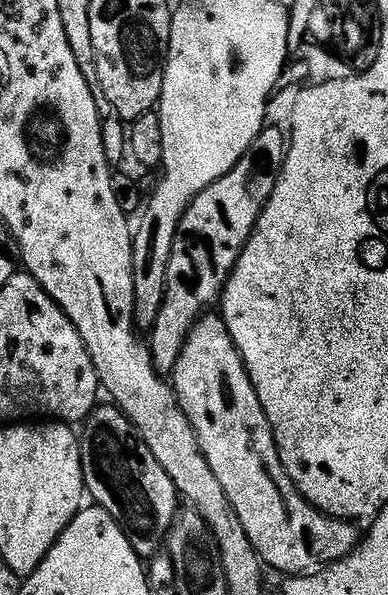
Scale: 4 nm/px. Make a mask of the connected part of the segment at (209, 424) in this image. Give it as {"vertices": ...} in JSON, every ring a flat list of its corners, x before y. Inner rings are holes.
{"vertices":[[210,315,199,316,188,334,172,373,172,387,178,395,182,412,198,435,198,445,208,466,212,466,212,474,216,474,220,486,224,486,224,494,228,494,228,502,236,518,240,518,240,526,244,526,244,534,248,534,267,569,275,568,278,572,286,572,285,574,309,574,342,560,358,547,360,532,358,536,354,529,357,527,349,520,336,520,333,516,326,516,298,493,292,478,288,478,280,462,264,406,260,406,260,398,252,386,252,378,244,366,242,355,232,342,232,334,228,334,228,326,221,315]]}

